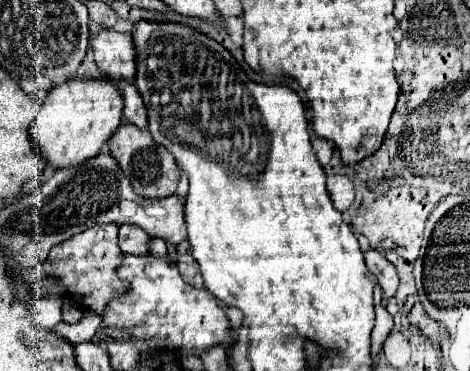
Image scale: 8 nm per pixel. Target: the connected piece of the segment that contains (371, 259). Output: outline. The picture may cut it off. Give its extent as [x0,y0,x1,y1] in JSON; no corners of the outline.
[366,249,398,305]

